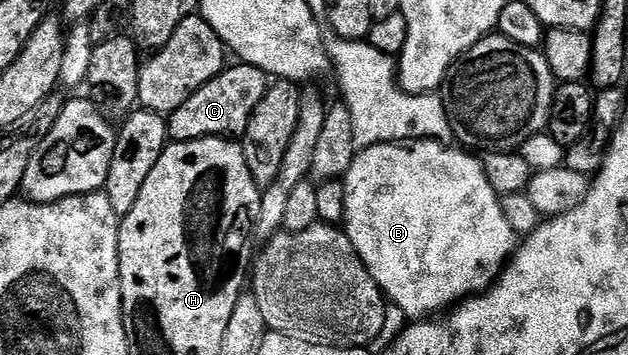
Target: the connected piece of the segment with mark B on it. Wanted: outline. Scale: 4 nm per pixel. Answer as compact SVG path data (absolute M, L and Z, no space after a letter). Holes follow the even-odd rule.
M414 140L403 144L375 144L373 148L357 151L348 168L348 173L342 177L345 188L345 212L342 228L348 233L350 242L354 244L354 249L361 256L370 278L374 278L374 282L384 293L385 301L391 307L393 304L402 315L409 316L407 319L412 322L435 317L467 297L487 292L496 283L500 273L504 271L504 265L508 263L512 253L518 247L516 231L510 226L510 222L506 222L501 197L497 196L496 191L490 186L484 173L483 163L471 151L461 150L459 147L456 147L457 149L448 147L452 146L439 140ZM408 275L416 276L413 278L412 284L392 284L392 280L398 279L399 276Z

